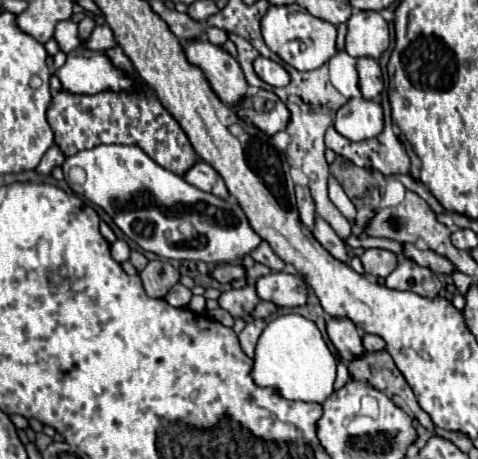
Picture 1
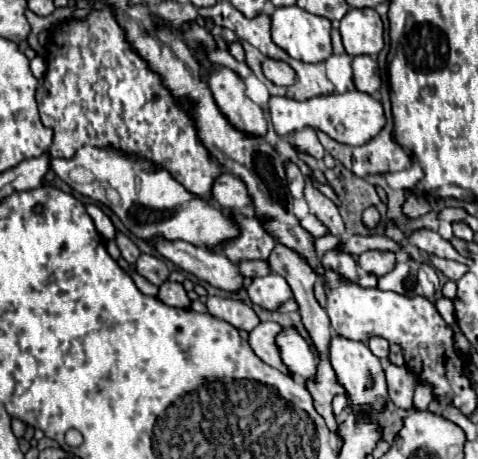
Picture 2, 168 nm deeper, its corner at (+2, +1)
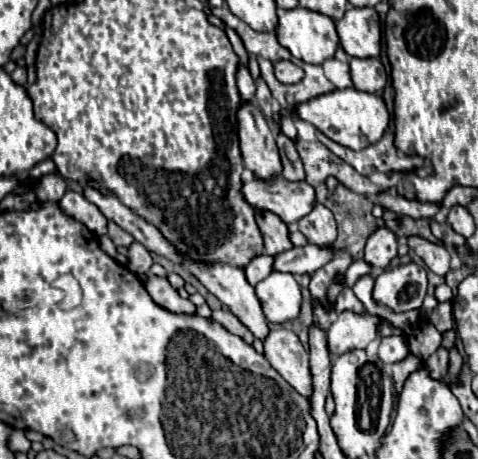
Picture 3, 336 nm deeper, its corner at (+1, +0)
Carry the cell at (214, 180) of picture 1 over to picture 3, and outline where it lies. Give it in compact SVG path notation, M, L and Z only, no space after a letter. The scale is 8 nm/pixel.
M281 176L245 182L243 194L253 208L271 210L287 224L301 220L315 206L313 186L307 182L289 182Z

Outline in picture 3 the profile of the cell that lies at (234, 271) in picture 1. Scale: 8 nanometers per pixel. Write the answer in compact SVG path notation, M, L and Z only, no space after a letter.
M307 244L303 248L293 248L281 252L275 258L275 270L291 272L291 274L313 274L317 268L325 266L337 252L333 248L319 248Z

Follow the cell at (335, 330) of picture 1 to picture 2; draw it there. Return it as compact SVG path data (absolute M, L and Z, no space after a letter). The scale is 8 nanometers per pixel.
M334 335L330 341L330 363L338 375L338 381L344 385L346 393L352 399L354 407L370 407L372 411L378 411L384 407L388 395L386 395L386 379L380 365L380 359L372 355L368 345L362 341L352 341L340 335Z

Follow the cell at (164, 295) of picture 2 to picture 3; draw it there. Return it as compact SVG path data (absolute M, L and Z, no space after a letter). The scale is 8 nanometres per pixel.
M149 274L145 288L147 288L149 296L153 298L153 302L159 304L161 308L165 308L169 312L177 312L177 314L195 314L195 304L181 298L177 294L177 290L171 288L167 278L159 278L159 276Z

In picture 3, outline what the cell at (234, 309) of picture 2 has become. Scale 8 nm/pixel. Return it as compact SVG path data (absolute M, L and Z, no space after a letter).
M227 308L215 310L211 318L213 318L215 322L219 322L219 324L221 324L225 330L229 330L231 334L235 334L235 336L239 336L239 338L243 338L249 346L253 344L253 340L255 340L255 338L253 338L253 334L251 334L251 332L249 332L249 330L247 330L247 328L245 328L245 326L243 326L243 324L241 324L241 322L239 322L239 320L237 320L237 318L227 310Z

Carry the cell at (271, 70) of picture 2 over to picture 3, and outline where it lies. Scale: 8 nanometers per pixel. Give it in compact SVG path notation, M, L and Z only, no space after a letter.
M279 60L275 64L275 76L283 84L295 84L305 76L305 72L303 72L303 68L299 68L297 64L293 64L289 60Z

